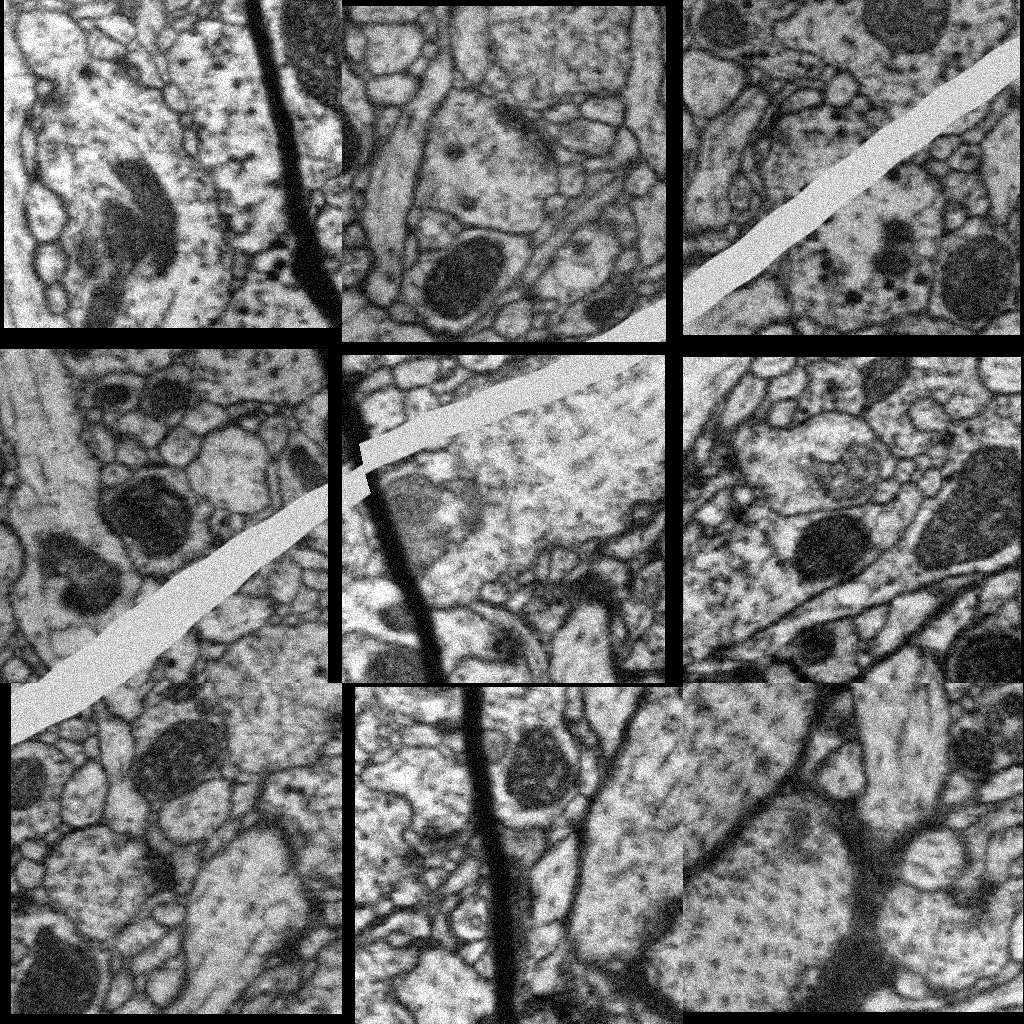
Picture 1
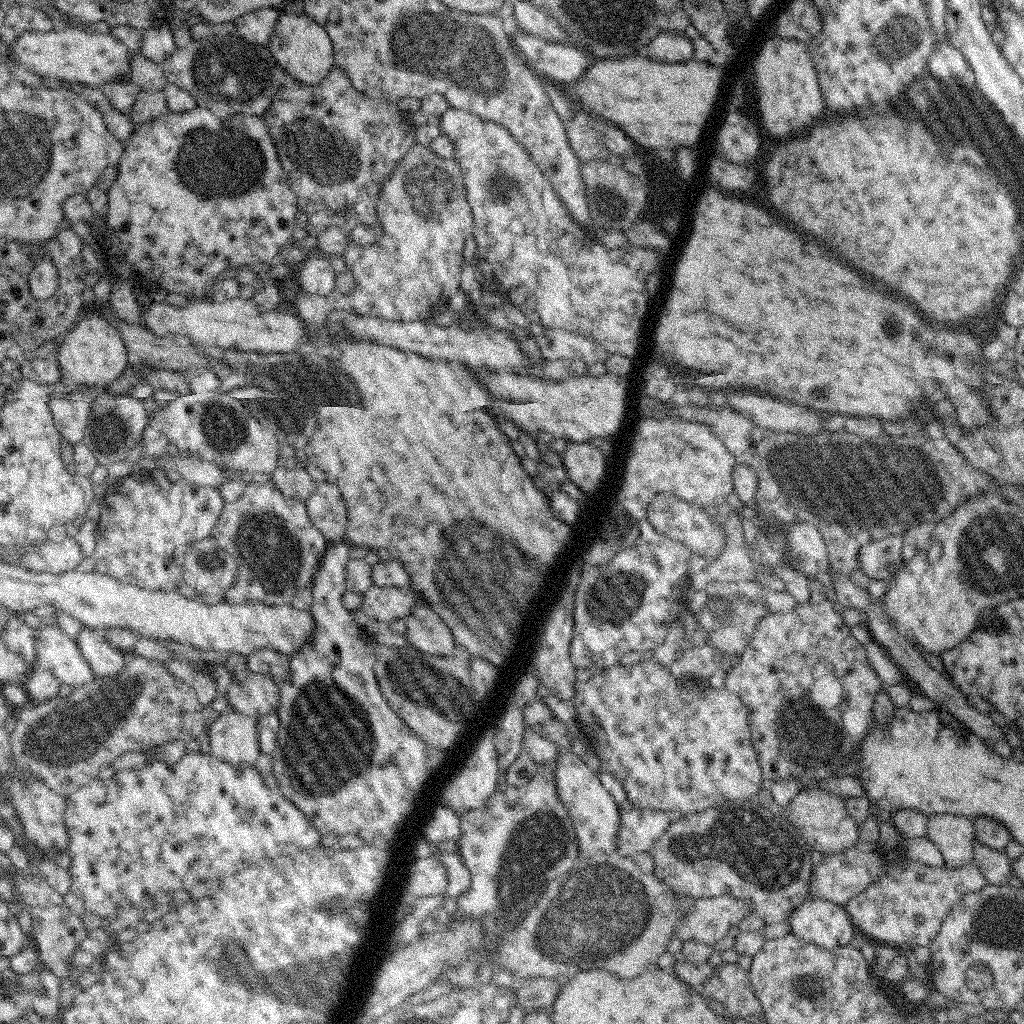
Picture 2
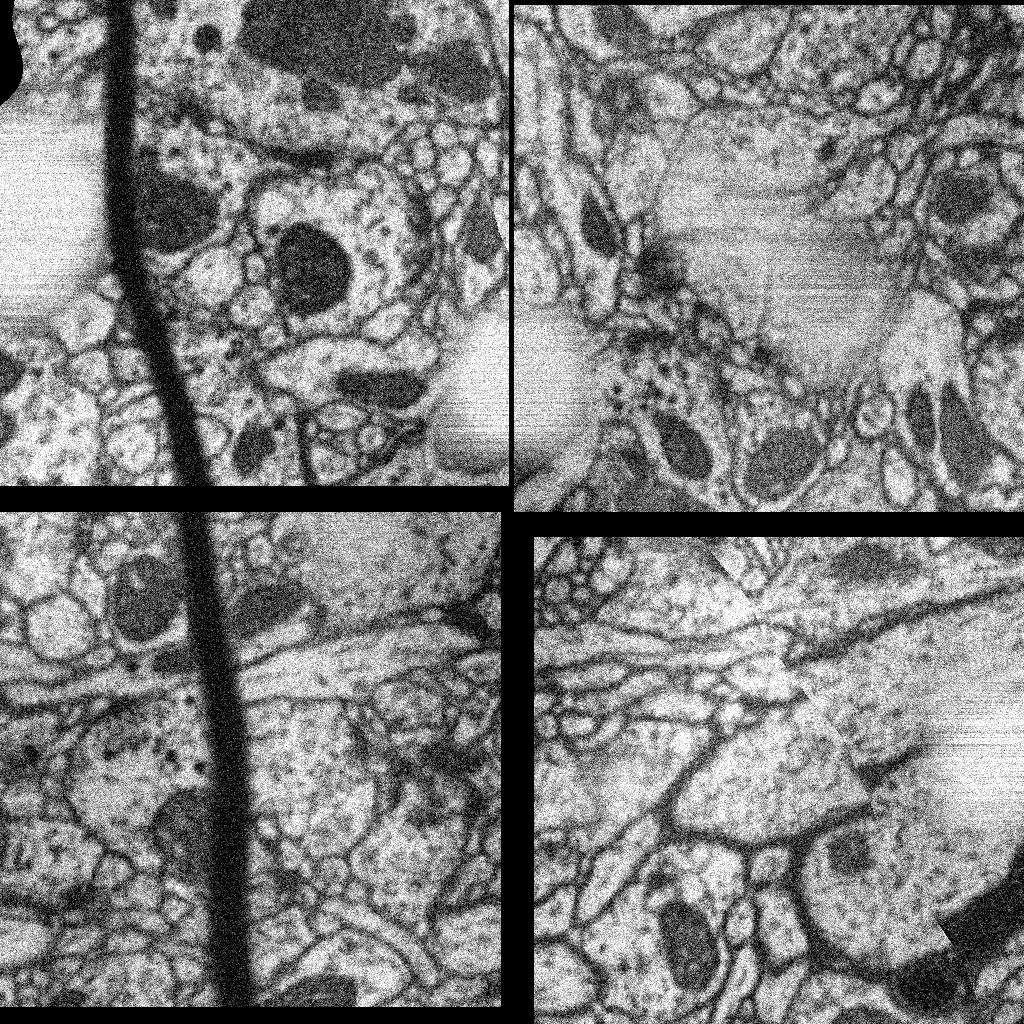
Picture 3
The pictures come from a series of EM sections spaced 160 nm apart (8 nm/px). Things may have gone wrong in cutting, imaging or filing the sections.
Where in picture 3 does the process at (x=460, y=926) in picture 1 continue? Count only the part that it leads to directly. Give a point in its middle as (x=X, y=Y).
(x=899, y=475)

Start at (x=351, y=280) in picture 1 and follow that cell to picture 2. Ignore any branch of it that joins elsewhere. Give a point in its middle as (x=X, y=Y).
(x=273, y=665)

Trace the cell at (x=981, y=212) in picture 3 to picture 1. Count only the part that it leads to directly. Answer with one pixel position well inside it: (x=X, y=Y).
(x=132, y=939)

